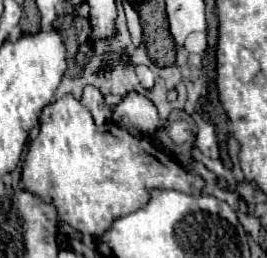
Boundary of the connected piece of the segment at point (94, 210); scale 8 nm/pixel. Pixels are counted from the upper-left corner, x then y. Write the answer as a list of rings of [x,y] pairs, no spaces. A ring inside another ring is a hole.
[[[65,95],[41,111],[39,135],[29,145],[21,179],[27,191],[55,203],[61,221],[93,237],[105,233],[115,219],[143,207],[153,187],[199,195],[205,185],[167,153],[161,151],[159,157],[159,149],[147,139],[137,139],[127,131],[121,131],[121,137],[101,133],[73,95]]]

